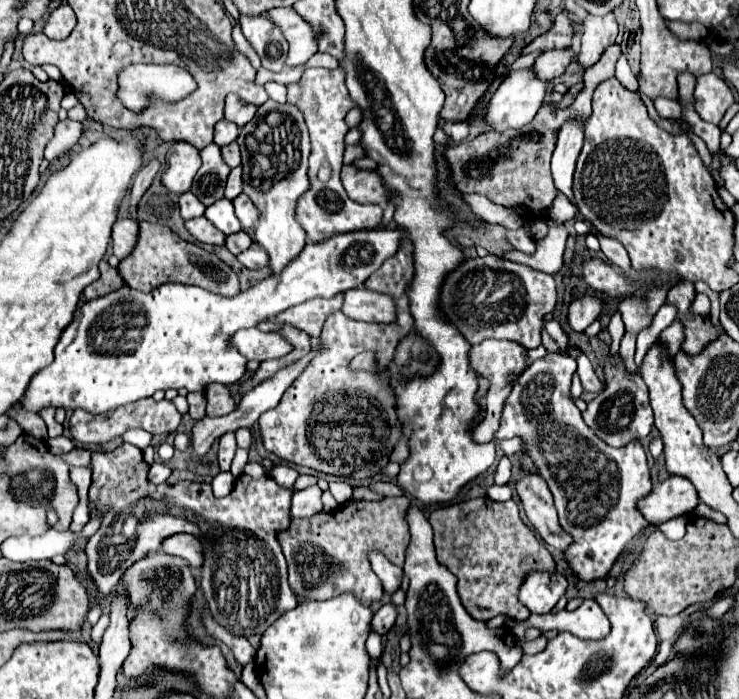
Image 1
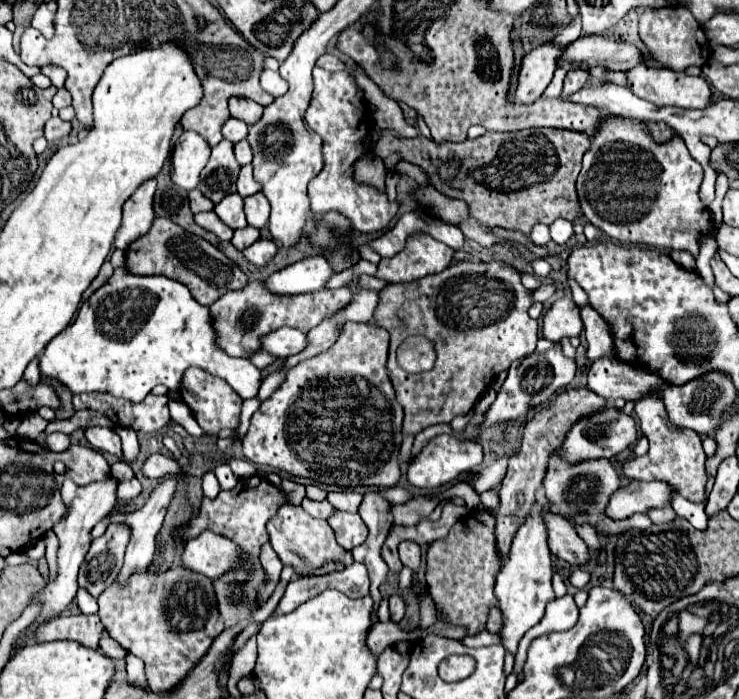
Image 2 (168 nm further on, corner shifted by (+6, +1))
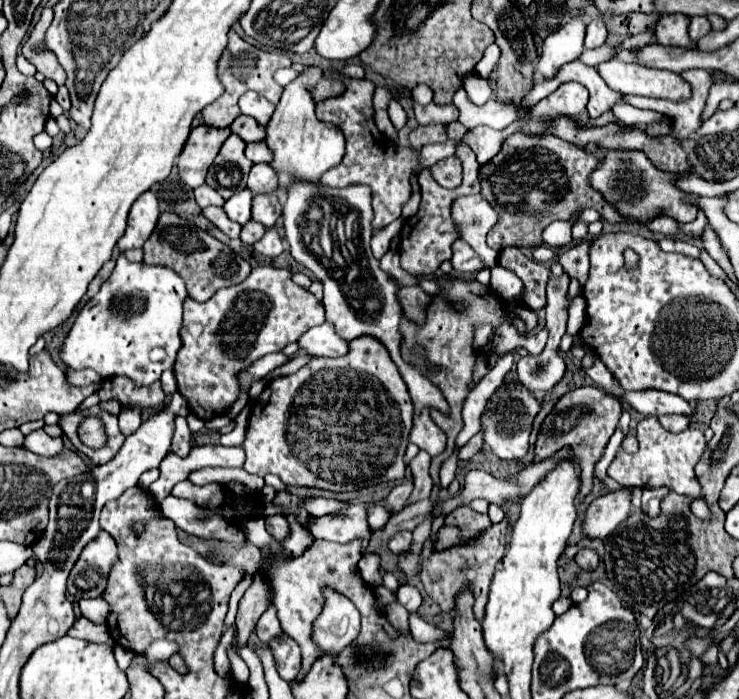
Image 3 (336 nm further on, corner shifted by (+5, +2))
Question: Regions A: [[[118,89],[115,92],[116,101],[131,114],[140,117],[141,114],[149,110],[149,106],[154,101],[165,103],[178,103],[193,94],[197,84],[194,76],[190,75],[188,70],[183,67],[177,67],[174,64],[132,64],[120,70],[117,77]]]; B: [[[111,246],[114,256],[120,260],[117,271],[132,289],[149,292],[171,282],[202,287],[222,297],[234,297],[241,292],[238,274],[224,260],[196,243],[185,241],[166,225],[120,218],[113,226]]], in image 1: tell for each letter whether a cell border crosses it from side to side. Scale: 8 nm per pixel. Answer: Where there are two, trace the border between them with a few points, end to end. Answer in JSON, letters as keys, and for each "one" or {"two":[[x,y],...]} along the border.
{"A":"one","B":{"two":[[139,222],[136,242],[129,253],[120,260]]}}

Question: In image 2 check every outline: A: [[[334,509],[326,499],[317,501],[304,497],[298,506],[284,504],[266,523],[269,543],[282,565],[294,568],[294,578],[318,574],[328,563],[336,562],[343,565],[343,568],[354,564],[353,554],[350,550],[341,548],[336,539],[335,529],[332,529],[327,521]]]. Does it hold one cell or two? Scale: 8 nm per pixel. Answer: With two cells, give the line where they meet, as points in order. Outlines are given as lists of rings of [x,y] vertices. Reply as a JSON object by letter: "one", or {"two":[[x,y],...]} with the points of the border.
{"A":{"two":[[298,505],[314,517],[326,519]]}}

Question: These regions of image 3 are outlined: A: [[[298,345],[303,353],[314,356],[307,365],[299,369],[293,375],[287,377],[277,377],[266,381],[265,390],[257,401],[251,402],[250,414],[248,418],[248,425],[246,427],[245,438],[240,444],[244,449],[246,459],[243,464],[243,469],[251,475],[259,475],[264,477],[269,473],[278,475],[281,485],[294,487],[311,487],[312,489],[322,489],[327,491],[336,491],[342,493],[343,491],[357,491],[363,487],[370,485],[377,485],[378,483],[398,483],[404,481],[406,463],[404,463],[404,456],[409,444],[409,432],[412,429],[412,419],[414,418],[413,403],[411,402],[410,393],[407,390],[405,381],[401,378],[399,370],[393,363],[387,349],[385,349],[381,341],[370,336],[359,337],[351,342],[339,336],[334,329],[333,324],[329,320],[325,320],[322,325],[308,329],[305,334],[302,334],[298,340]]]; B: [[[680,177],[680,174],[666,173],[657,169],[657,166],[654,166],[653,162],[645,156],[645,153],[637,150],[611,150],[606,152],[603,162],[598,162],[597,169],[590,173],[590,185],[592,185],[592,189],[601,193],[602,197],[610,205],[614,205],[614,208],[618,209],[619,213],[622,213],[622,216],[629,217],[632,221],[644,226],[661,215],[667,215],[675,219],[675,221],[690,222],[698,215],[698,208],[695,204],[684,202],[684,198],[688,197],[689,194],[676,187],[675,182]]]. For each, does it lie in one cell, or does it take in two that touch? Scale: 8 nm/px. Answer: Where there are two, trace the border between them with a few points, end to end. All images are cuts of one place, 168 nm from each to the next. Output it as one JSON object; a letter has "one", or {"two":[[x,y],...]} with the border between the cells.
{"A":{"two":[[348,342],[348,349],[343,355],[336,357],[314,356]]},"B":"one"}

